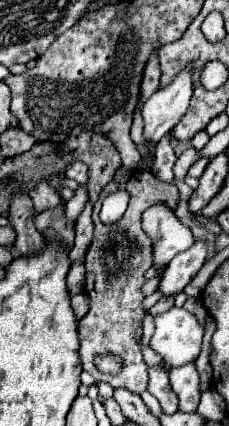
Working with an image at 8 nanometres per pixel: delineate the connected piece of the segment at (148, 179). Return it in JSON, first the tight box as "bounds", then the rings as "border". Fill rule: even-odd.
{"bounds":[77,170,179,394],"border":[[[135,170],[135,176],[129,178],[125,190],[129,192],[129,208],[117,224],[103,224],[99,220],[101,200],[93,208],[95,222],[95,240],[91,242],[85,256],[85,292],[89,294],[91,306],[89,312],[77,322],[79,326],[79,356],[83,370],[89,372],[96,383],[108,382],[113,388],[127,388],[130,392],[141,394],[148,385],[147,364],[141,356],[139,344],[135,340],[135,322],[143,320],[145,310],[141,308],[141,286],[143,274],[151,268],[151,240],[141,228],[141,212],[157,202],[165,202],[171,208],[177,206],[179,190],[175,184],[165,184],[155,178],[153,172]],[[113,236],[125,236],[127,240],[113,240]],[[97,356],[117,356],[123,360],[121,372],[103,374],[95,366]]]}

